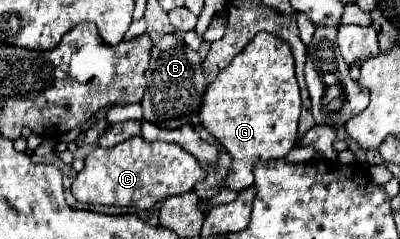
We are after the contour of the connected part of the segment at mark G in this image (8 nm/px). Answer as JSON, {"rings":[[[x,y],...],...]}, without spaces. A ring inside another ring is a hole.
{"rings":[[[258,34],[250,46],[242,54],[238,54],[230,66],[226,66],[212,84],[208,84],[206,94],[200,104],[200,122],[202,126],[226,148],[226,152],[232,156],[232,166],[228,170],[228,176],[224,180],[224,186],[240,192],[248,186],[252,186],[252,166],[256,162],[268,162],[276,158],[284,158],[296,144],[296,128],[300,118],[300,90],[294,76],[294,58],[290,52],[290,46],[286,42],[274,38],[272,34]]]}

